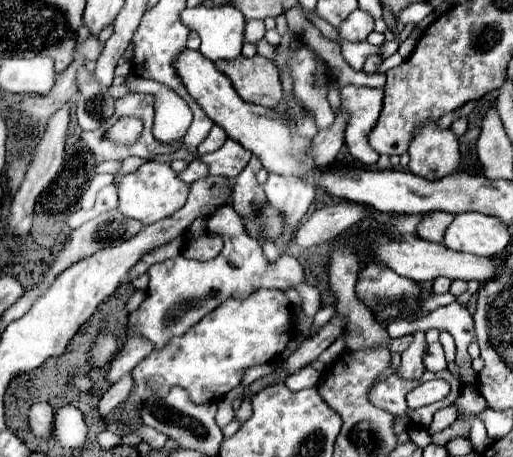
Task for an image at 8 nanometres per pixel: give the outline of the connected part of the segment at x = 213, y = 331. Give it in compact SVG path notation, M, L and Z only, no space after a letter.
M258 288L258 290L254 290L254 294L250 294L246 298L228 298L218 306L218 310L212 310L210 314L206 314L206 318L202 318L198 324L194 324L184 336L172 338L170 344L166 344L160 350L152 350L132 370L134 390L126 402L126 408L120 412L120 422L130 428L136 428L140 424L140 416L138 416L138 408L134 408L134 406L138 406L138 402L146 400L148 396L166 394L166 390L170 390L170 386L182 386L184 390L188 390L190 398L194 398L196 404L214 402L242 382L244 370L248 370L256 364L268 364L276 356L280 356L286 350L290 340L292 340L292 304L284 292Z

